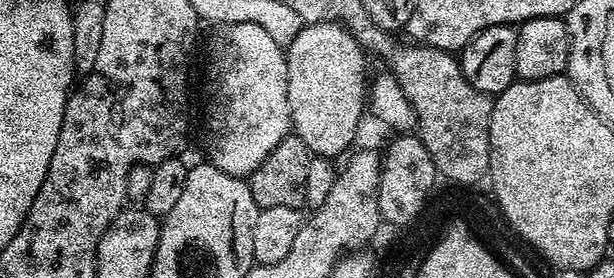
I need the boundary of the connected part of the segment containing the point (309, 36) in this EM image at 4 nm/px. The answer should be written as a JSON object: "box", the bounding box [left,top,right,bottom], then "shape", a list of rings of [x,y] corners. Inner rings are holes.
{"box":[287,23,367,156],"shape":[[[318,23],[302,25],[300,32],[291,40],[289,50],[287,48],[287,61],[289,63],[289,116],[292,129],[296,137],[303,139],[310,152],[317,156],[334,156],[333,154],[344,155],[350,149],[349,141],[357,134],[357,125],[361,122],[361,101],[367,98],[367,78],[365,82],[365,62],[361,59],[362,47],[358,46],[353,35],[343,26],[332,23]]]}

